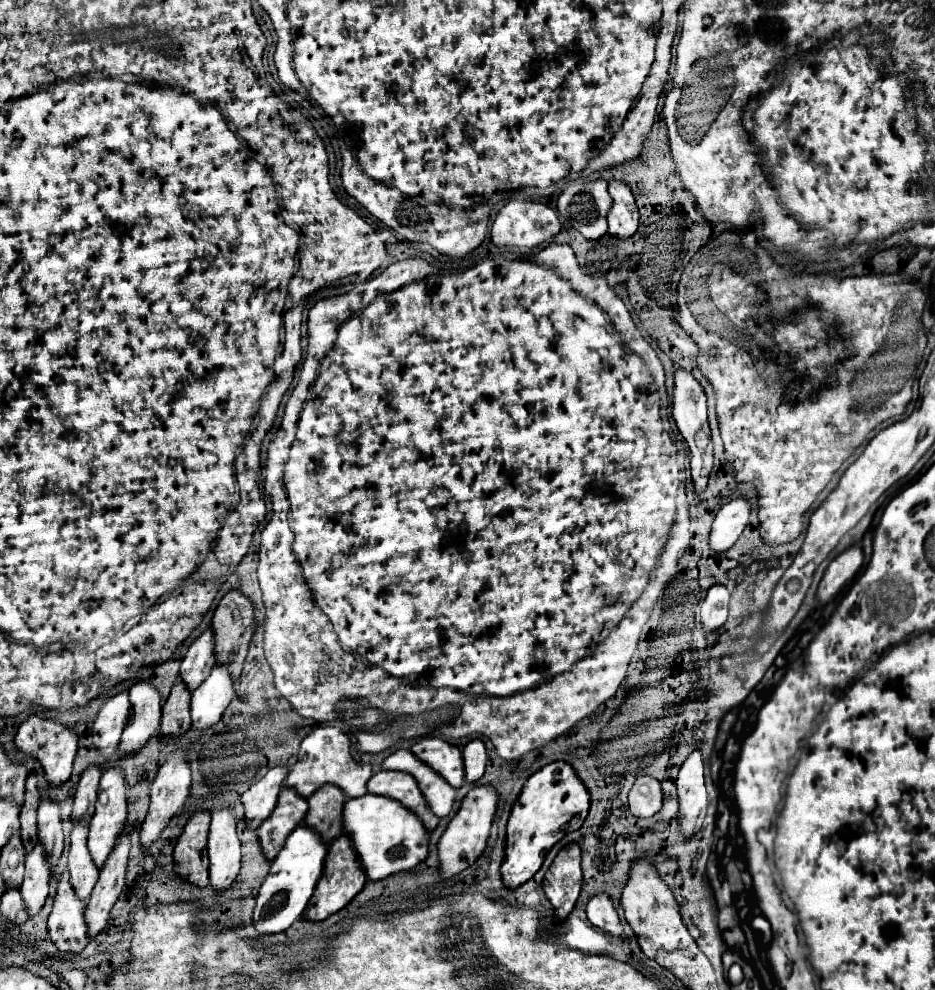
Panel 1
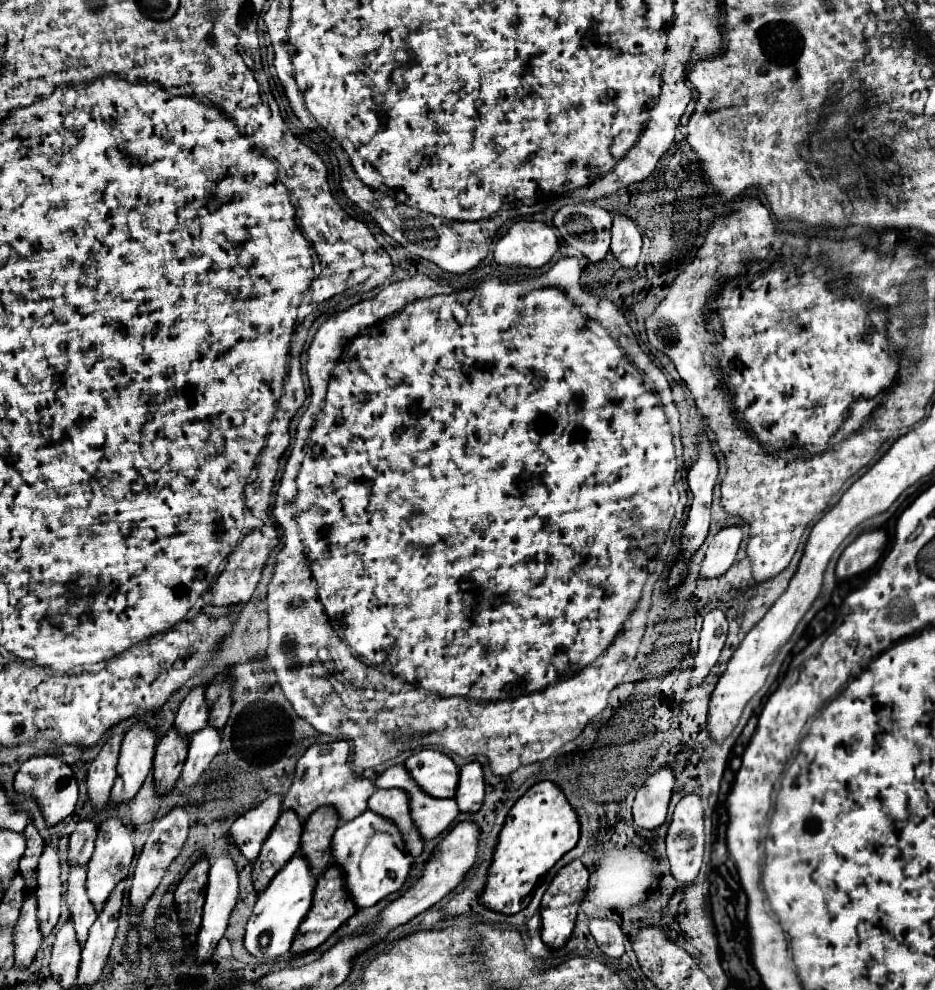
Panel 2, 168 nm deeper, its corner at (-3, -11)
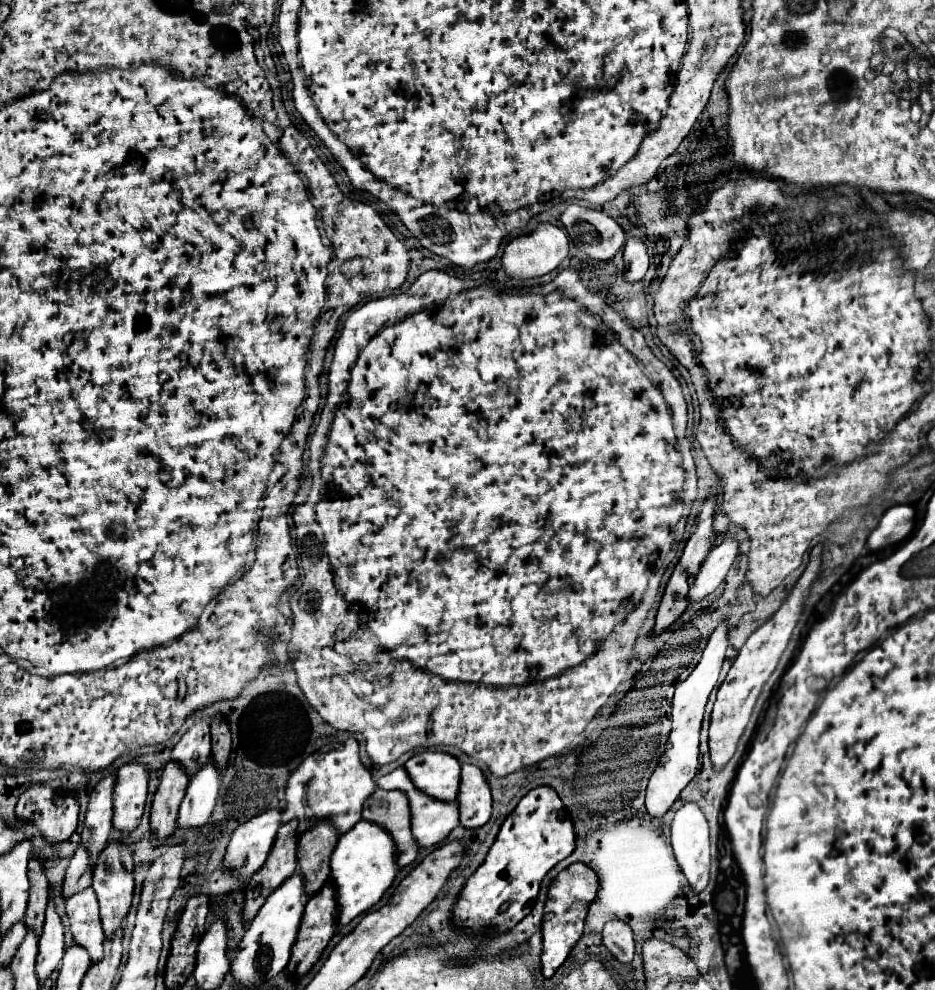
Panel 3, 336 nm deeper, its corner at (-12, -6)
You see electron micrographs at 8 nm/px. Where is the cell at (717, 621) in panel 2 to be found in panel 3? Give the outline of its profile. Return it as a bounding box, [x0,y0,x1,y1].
[646,622,728,818]

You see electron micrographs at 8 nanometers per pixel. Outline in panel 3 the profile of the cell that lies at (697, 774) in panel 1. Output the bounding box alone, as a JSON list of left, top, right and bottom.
[672,802,710,892]

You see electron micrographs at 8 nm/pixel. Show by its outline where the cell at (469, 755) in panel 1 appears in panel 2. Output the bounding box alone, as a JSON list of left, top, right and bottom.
[455,763,483,813]

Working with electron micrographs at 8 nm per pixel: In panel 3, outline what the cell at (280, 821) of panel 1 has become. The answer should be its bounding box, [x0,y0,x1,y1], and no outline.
[244,820,298,920]

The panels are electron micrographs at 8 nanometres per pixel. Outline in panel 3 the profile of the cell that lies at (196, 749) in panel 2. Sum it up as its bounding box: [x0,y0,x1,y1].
[178,758,220,828]

